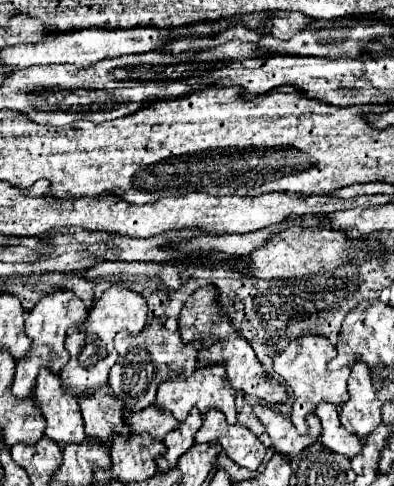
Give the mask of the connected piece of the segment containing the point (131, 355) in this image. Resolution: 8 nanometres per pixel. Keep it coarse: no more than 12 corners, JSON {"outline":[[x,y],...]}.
{"outline":[[157,320],[119,332],[109,388],[127,414],[183,372],[191,346]]}

